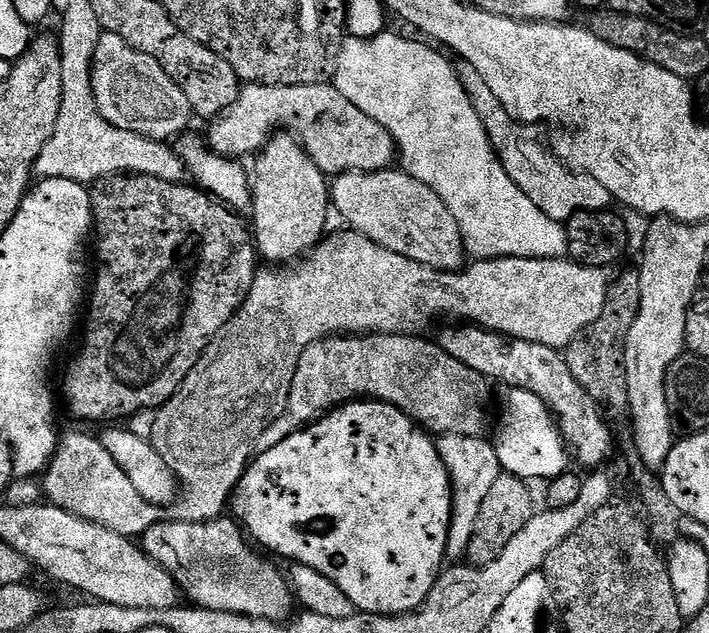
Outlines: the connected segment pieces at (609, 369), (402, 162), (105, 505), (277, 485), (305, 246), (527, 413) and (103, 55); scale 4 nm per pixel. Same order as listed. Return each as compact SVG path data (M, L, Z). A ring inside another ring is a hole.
M639 271L624 272L615 277L608 287L606 306L602 306L602 314L586 330L569 342L566 359L574 378L587 391L588 396L601 409L627 409L628 387L626 386L626 366L624 351L626 350L626 334L630 334L630 326L634 326L634 318L640 305L640 274Z
M385 30L369 40L348 36L336 59L334 86L343 96L350 98L362 114L378 122L378 126L392 135L399 167L418 178L418 182L430 186L430 190L442 198L446 210L454 216L454 222L458 222L465 253L469 257L472 255L473 261L498 258L559 260L567 257L567 227L559 220L546 218L546 214L542 214L542 210L538 210L538 206L534 206L534 202L530 202L530 198L526 198L526 194L510 182L510 174L506 174L490 146L482 118L478 118L478 114L474 114L474 106L470 106L470 98L458 78L453 61L448 61L449 57L431 43L420 40L395 36L392 30Z
M68 436L63 437L63 450L57 451L52 457L42 481L52 491L51 503L58 508L64 508L67 512L73 512L76 516L86 518L98 526L104 526L106 530L114 530L114 534L122 534L129 538L140 538L146 530L150 530L157 524L157 517L152 517L153 509L141 498L138 490L122 474L122 466L106 454L99 439L92 436ZM80 451L80 460L75 460L70 453ZM72 484L73 492L64 496L64 488Z
M353 400L320 417L315 424L290 434L278 446L259 453L244 470L244 476L232 493L230 512L261 549L269 548L280 556L285 556L292 564L310 566L318 574L326 574L350 602L354 602L357 613L369 612L383 616L401 616L415 612L426 602L434 582L439 578L446 564L446 542L452 521L452 483L448 480L448 471L436 449L436 440L425 432L406 414L380 400Z
M276 134L260 149L256 160L256 176L251 177L252 202L250 228L254 233L257 253L269 260L272 266L288 266L309 255L324 239L330 216L330 180L323 170L310 159L299 140L291 134Z
M505 387L503 392L504 397L500 400L500 421L496 424L496 440L494 439L501 469L507 475L517 476L525 482L547 482L569 471L569 449L546 405L525 388Z
M104 32L94 50L92 63L92 85L94 98L98 102L98 110L106 122L118 126L118 130L130 130L139 136L148 136L152 140L161 142L171 141L171 136L179 137L184 127L188 124L188 116L193 115L192 107L186 102L186 94L162 70L162 66L154 58L134 50L130 45L118 38L118 34Z

